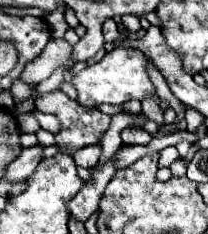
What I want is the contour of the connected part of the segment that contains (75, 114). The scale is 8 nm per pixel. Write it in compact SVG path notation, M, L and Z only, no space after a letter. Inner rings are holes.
M59 89L37 97L35 107L37 111L51 113L61 121L61 131L55 135L55 141L65 155L73 155L83 147L99 143L111 123L109 115L99 109L83 109Z

